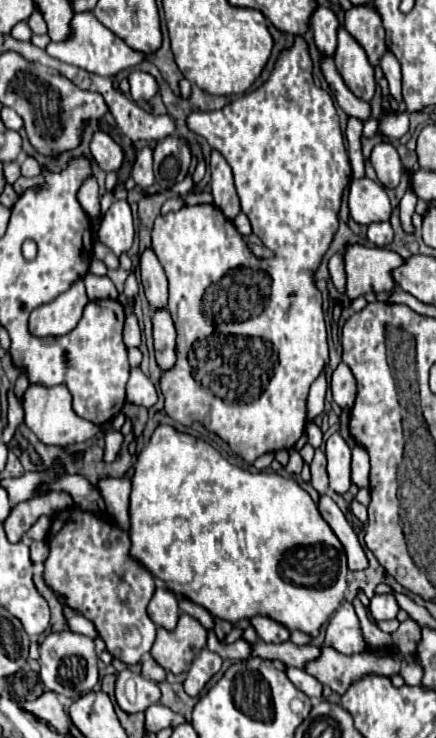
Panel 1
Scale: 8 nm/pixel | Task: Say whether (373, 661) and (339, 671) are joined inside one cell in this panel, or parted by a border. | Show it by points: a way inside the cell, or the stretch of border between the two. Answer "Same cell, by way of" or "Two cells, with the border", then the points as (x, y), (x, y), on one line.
Same cell, by way of (340, 670)

